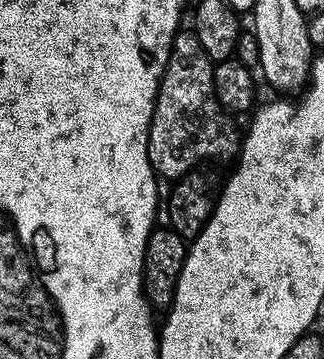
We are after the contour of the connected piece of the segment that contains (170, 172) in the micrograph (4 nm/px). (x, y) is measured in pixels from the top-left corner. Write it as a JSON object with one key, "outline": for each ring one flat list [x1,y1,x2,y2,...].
{"outline":[[194,31,175,34,147,132,147,158,160,178,178,179,200,163,211,163,214,157,227,157,231,152,232,156,236,152,237,133,235,137,232,118,215,97,214,70]]}

